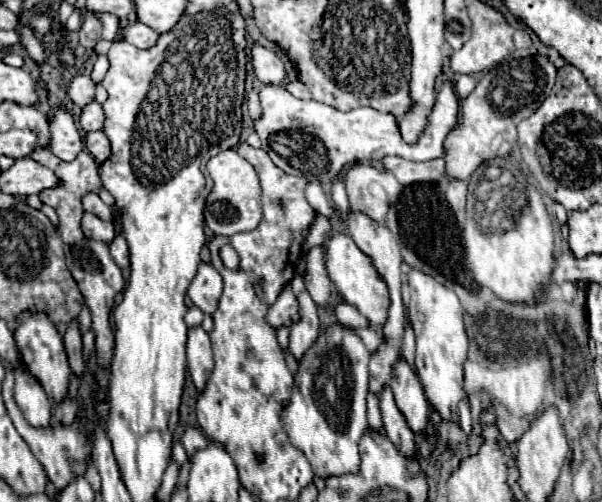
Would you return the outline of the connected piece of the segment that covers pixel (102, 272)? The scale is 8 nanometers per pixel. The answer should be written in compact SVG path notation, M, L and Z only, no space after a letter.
M40 147L30 155L34 161L38 161L40 165L50 167L58 179L60 185L54 189L44 189L40 193L40 200L56 210L59 216L59 224L57 230L60 231L60 237L64 241L64 253L66 253L66 265L72 273L72 277L76 279L80 293L84 295L86 305L92 311L92 331L96 333L96 355L98 355L98 365L106 367L112 359L112 345L114 345L114 337L112 337L112 329L110 329L110 311L114 305L114 297L124 289L124 277L120 267L114 263L114 259L110 257L110 249L104 241L94 241L84 237L84 233L80 231L80 221L84 212L82 206L82 197L88 191L98 193L100 191L100 177L98 177L98 165L94 161L94 157L84 149L74 161L66 163L58 157L54 157L50 153L50 149Z

